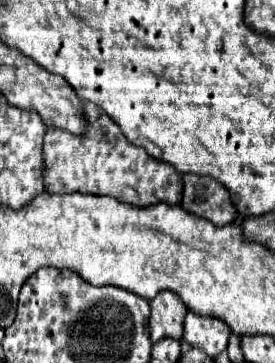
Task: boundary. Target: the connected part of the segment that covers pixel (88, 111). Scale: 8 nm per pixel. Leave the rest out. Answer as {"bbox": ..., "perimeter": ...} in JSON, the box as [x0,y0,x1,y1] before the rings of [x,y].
{"bbox":[43,104,183,206],"perimeter":[[[81,104],[87,124],[85,134],[71,134],[61,128],[47,126],[43,138],[43,182],[49,192],[55,194],[95,194],[111,196],[131,206],[151,204],[179,204],[183,198],[183,176],[167,166],[167,162],[155,162],[143,150],[131,146],[119,126],[95,104]]]}

